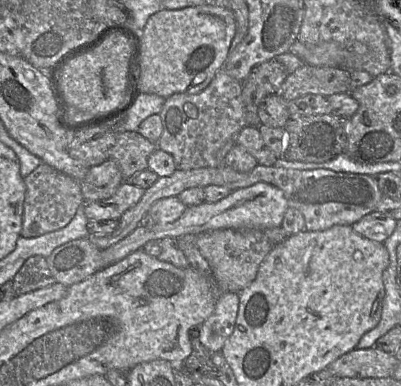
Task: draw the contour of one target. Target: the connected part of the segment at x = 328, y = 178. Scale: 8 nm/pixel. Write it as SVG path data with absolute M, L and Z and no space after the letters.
M257 164L251 171L239 172L220 165L223 186L231 191L266 182L278 187L289 207L298 209L305 220L305 230L322 231L334 225L352 225L364 215L376 211L383 194L372 176L335 172L325 168L305 170Z

